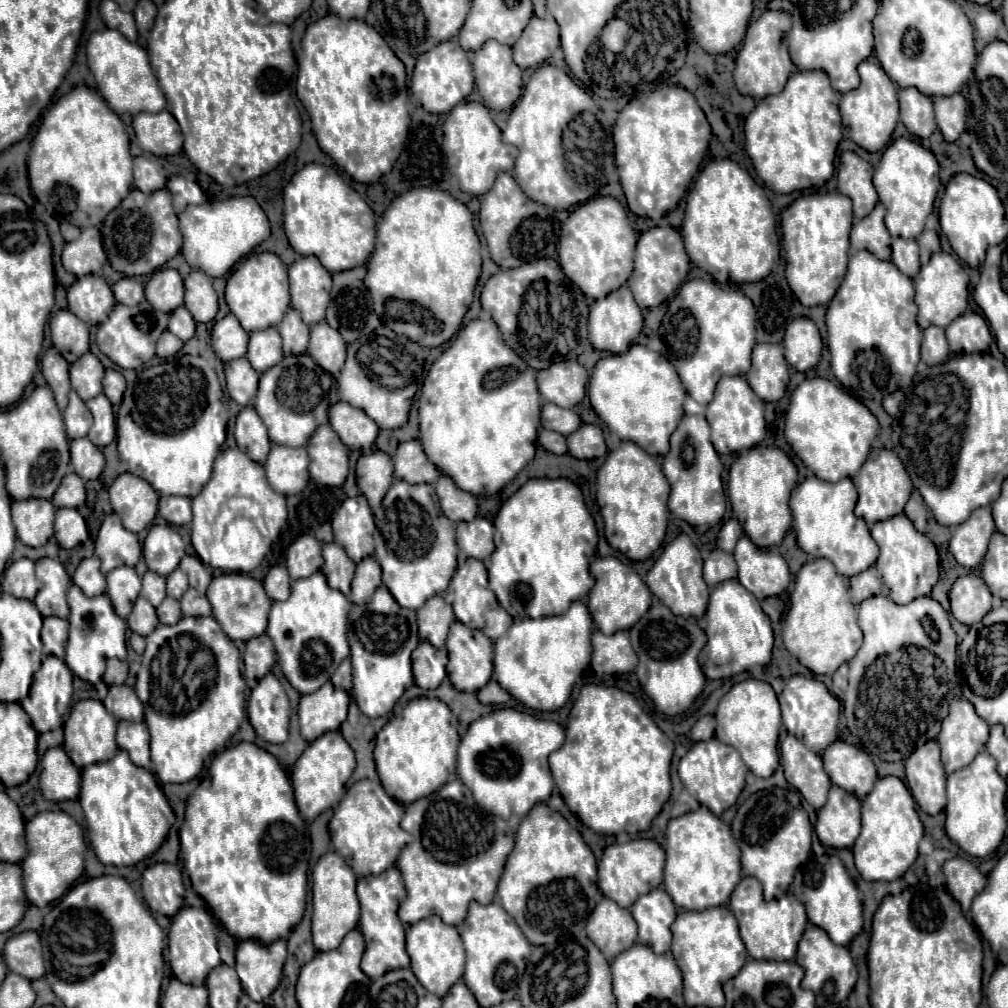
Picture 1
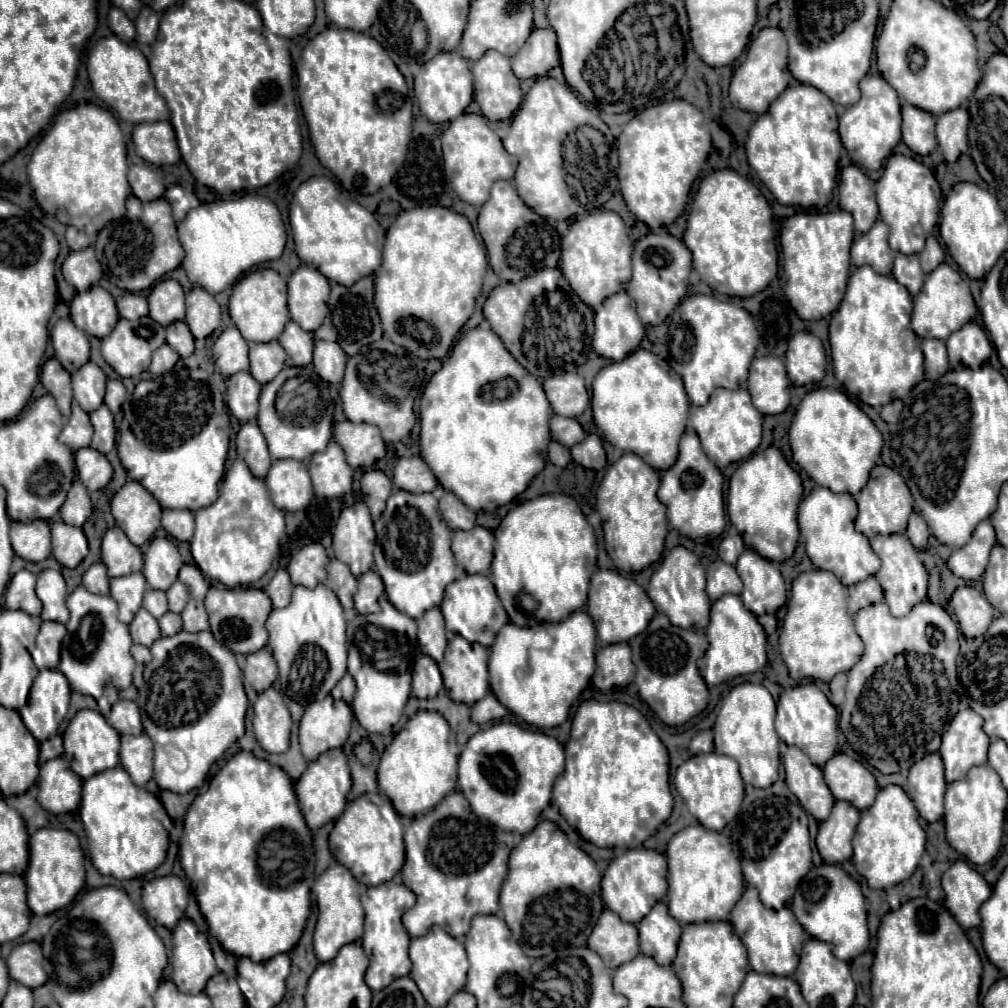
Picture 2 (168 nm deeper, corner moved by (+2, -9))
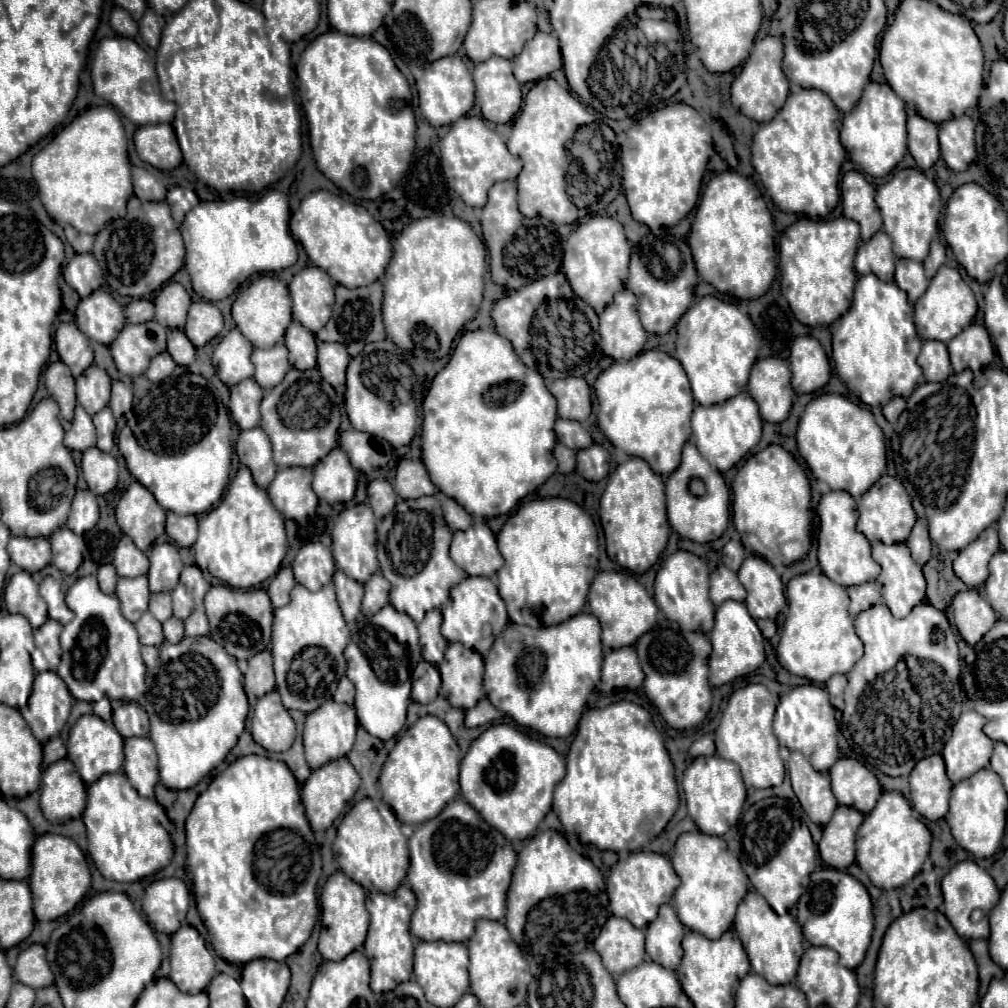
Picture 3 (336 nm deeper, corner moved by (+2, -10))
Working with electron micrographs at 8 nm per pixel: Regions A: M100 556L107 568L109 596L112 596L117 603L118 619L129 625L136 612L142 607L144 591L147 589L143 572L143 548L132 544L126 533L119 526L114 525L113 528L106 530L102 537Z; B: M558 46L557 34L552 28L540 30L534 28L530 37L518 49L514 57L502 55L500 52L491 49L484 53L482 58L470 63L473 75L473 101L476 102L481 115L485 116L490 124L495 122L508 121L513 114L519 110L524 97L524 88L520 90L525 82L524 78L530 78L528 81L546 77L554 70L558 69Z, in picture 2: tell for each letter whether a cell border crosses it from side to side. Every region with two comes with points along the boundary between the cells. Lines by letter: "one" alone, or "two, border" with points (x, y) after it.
A: two, border (142, 572), (138, 571), (127, 575), (114, 576), (109, 579)
B: two, border (511, 57), (511, 71), (522, 83)

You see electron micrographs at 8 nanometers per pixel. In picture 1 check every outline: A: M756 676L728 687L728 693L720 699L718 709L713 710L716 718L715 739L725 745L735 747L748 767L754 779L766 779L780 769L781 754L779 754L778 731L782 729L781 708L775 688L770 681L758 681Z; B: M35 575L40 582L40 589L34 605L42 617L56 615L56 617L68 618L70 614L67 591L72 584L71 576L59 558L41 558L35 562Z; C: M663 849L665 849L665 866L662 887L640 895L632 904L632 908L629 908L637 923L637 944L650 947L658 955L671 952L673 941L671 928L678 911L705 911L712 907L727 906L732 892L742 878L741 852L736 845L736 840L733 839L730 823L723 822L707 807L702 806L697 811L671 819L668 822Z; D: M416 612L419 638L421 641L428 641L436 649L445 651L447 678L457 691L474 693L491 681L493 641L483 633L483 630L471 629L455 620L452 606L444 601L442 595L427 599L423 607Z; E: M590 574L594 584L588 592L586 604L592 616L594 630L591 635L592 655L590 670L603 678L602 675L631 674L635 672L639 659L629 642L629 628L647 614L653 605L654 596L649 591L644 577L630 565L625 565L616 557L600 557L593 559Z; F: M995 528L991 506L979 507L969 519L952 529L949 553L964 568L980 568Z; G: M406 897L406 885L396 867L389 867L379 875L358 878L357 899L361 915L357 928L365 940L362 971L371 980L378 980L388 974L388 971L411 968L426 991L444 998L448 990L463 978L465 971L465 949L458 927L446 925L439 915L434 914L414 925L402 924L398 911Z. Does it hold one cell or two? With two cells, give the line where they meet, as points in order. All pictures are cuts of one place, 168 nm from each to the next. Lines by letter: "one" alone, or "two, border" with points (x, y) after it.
A: one
B: one
C: two, border (661, 887), (670, 896), (671, 901), (678, 910)
D: two, border (455, 620), (448, 628), (444, 644), (445, 651)
E: two, border (594, 629), (601, 630), (605, 634), (611, 634), (621, 629), (628, 630)
F: one
G: two, border (406, 926), (404, 928), (405, 949), (410, 959), (411, 967)

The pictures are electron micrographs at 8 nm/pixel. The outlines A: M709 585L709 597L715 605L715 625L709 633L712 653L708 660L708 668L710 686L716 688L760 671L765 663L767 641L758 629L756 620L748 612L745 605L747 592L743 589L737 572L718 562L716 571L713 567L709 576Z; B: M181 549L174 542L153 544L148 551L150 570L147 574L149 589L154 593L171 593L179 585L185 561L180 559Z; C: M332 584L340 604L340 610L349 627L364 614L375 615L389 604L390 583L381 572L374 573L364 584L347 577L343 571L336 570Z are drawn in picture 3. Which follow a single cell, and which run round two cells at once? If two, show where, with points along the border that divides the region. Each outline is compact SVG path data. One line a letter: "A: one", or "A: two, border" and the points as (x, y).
A: two, border (744, 602), (742, 600), (728, 599), (715, 608)
B: one
C: two, border (363, 584), (364, 592), (360, 604), (361, 613)

